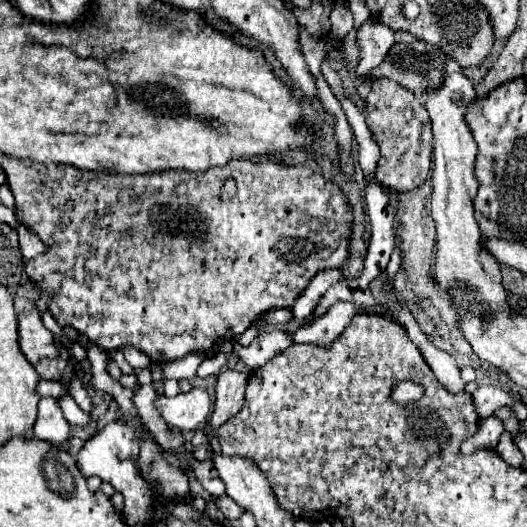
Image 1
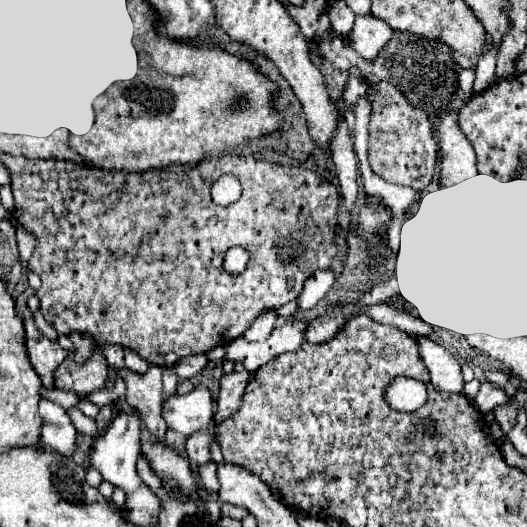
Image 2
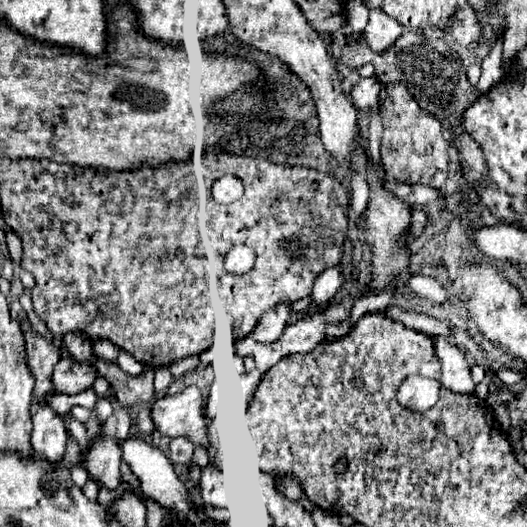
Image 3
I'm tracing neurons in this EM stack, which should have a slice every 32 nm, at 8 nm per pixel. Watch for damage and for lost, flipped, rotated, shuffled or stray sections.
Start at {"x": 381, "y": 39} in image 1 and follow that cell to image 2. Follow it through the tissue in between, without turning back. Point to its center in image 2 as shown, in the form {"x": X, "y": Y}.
{"x": 370, "y": 34}

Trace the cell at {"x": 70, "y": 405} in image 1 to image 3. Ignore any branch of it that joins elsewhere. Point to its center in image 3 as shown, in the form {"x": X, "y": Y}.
{"x": 75, "y": 429}

